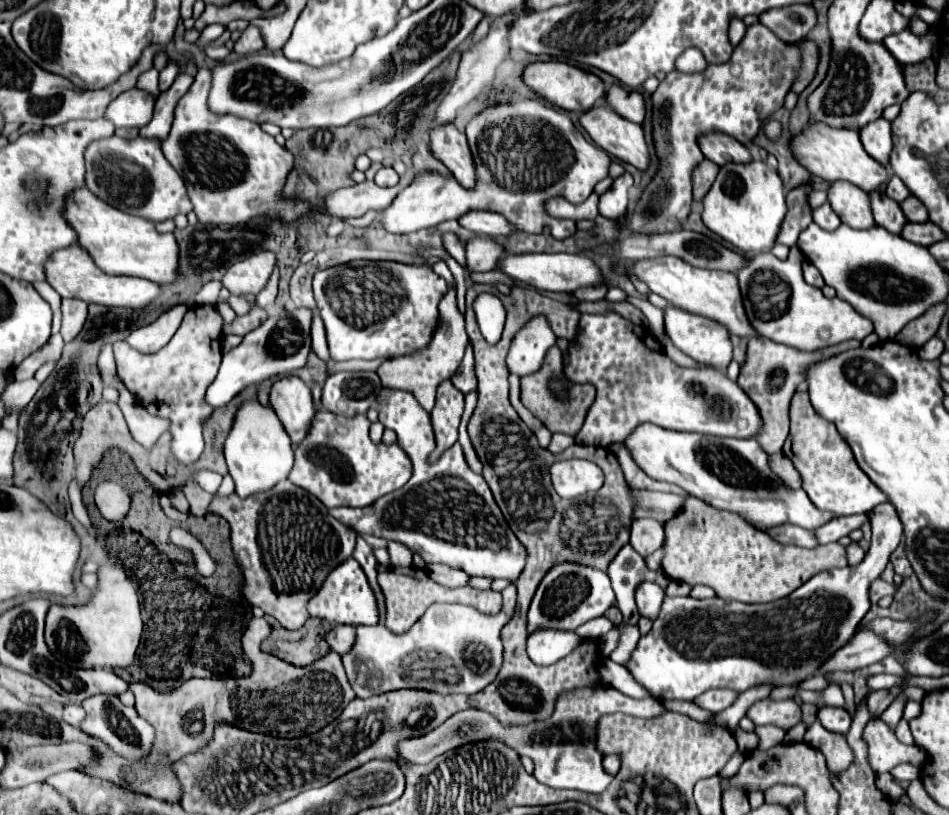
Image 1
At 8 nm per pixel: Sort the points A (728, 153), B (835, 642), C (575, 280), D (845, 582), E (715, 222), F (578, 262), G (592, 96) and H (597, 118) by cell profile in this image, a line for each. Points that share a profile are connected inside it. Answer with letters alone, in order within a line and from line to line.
A
B D
C F
E
G
H

